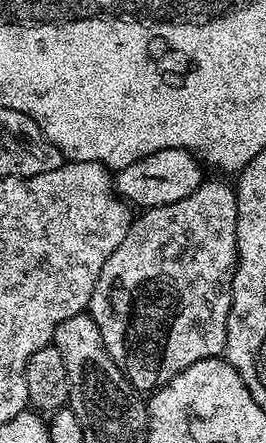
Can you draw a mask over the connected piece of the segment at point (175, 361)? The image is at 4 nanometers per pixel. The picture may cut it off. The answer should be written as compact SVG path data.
M203 181L184 201L172 201L172 205L160 205L148 207L141 212L142 215L131 222L128 233L120 245L104 261L104 269L100 269L100 277L92 289L88 314L92 321L96 321L96 329L100 329L100 337L104 337L104 345L112 357L114 364L119 367L126 376L131 387L139 393L153 393L159 387L163 387L176 373L188 369L188 365L196 365L196 361L205 359L217 359L226 350L226 326L228 325L228 313L230 312L230 298L232 297L232 281L234 280L234 268L238 265L238 242L236 241L236 221L238 220L238 197L233 186L226 183L210 183Z

